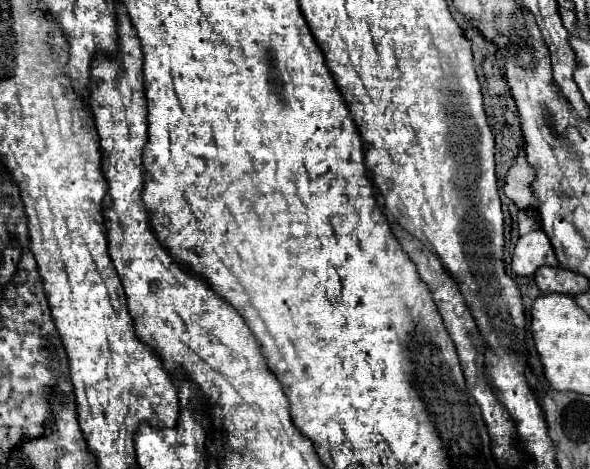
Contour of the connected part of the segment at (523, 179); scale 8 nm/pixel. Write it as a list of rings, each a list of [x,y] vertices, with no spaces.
[[[521,150],[517,160],[513,162],[513,166],[509,168],[507,174],[507,182],[503,186],[503,192],[507,198],[511,198],[521,210],[535,210],[537,208],[537,200],[531,194],[531,182],[533,182],[535,174],[533,168],[527,164],[525,160],[525,152]]]

